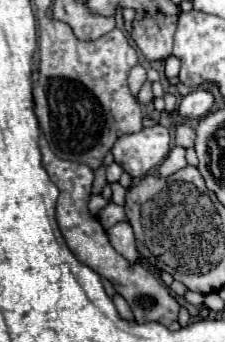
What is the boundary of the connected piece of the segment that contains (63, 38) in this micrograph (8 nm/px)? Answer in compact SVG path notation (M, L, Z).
M39 17L39 81L33 87L35 97L35 115L45 139L51 145L51 151L59 159L69 159L85 163L93 171L101 167L103 157L111 151L115 139L127 133L137 133L143 129L141 109L137 99L127 89L127 75L131 67L139 65L137 51L131 47L127 35L121 29L113 29L95 41L79 41L67 23L55 21L51 17Z

